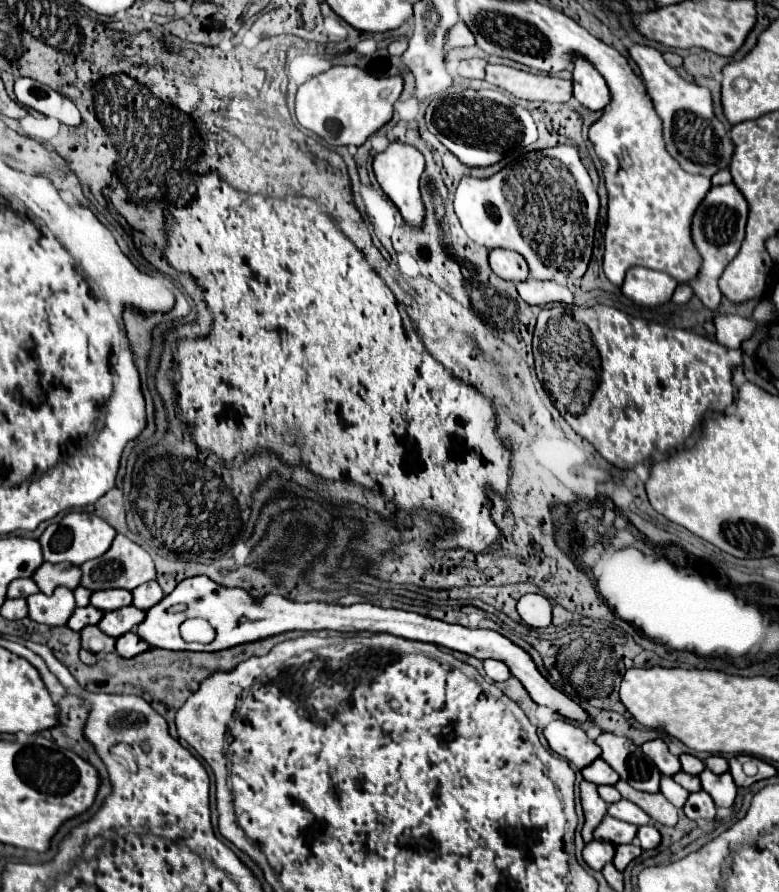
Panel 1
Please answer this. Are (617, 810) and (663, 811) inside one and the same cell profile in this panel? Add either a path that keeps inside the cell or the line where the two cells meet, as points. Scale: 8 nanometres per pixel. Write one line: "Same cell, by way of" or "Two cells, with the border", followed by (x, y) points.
Two cells, with the border (622, 799), (627, 799), (637, 804), (639, 808), (642, 808), (652, 818), (653, 822)

